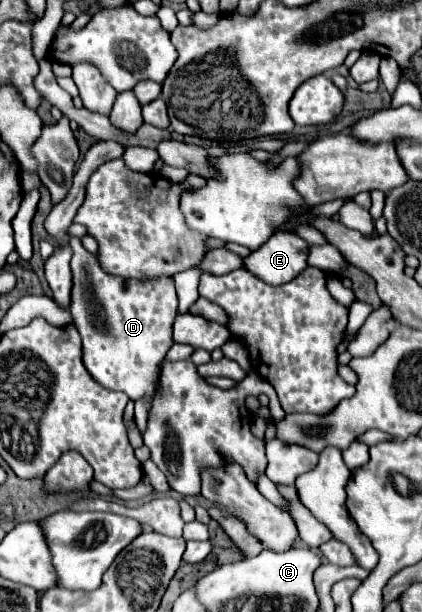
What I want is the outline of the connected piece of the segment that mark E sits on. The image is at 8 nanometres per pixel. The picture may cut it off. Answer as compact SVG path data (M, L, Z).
M276 232L262 248L254 250L244 266L260 276L266 284L280 286L306 268L306 252L310 244L292 232Z

